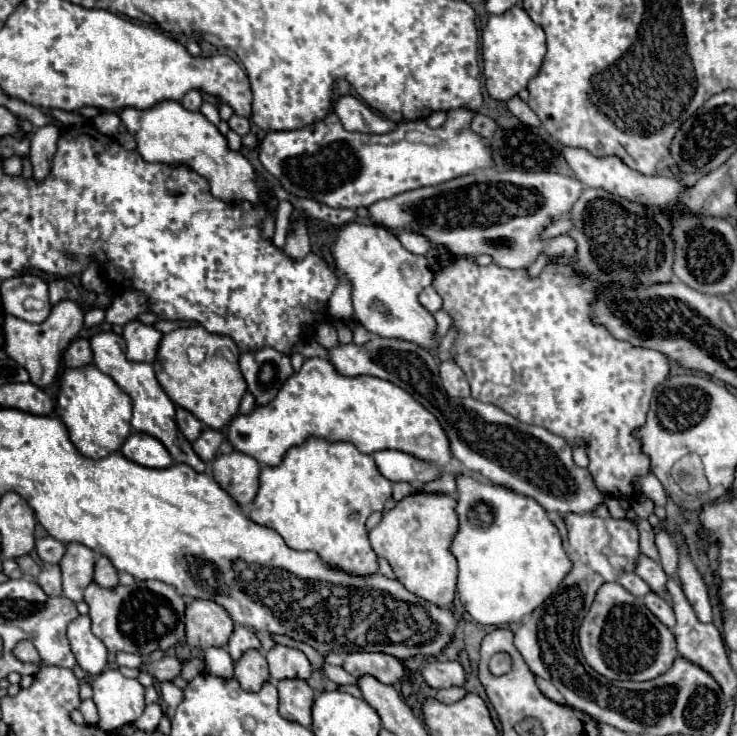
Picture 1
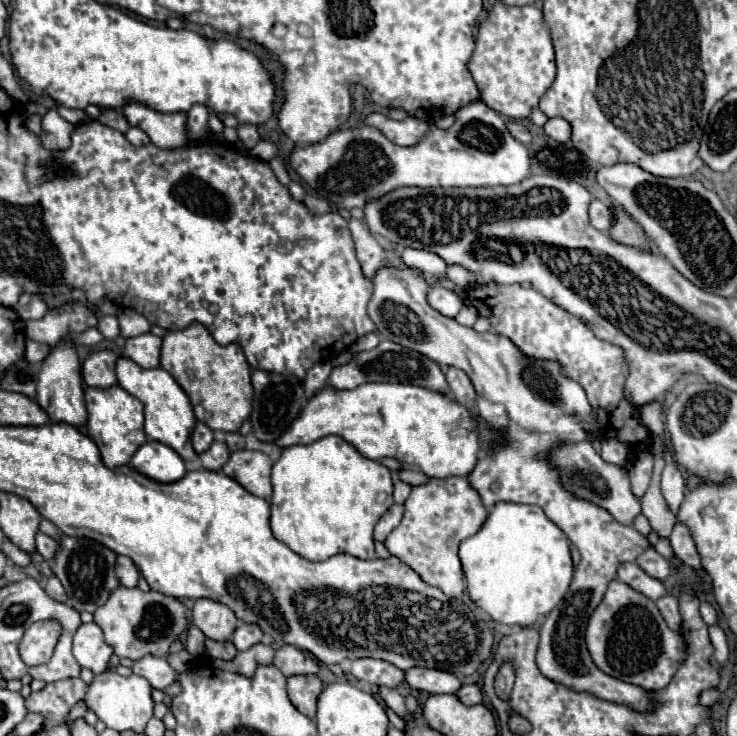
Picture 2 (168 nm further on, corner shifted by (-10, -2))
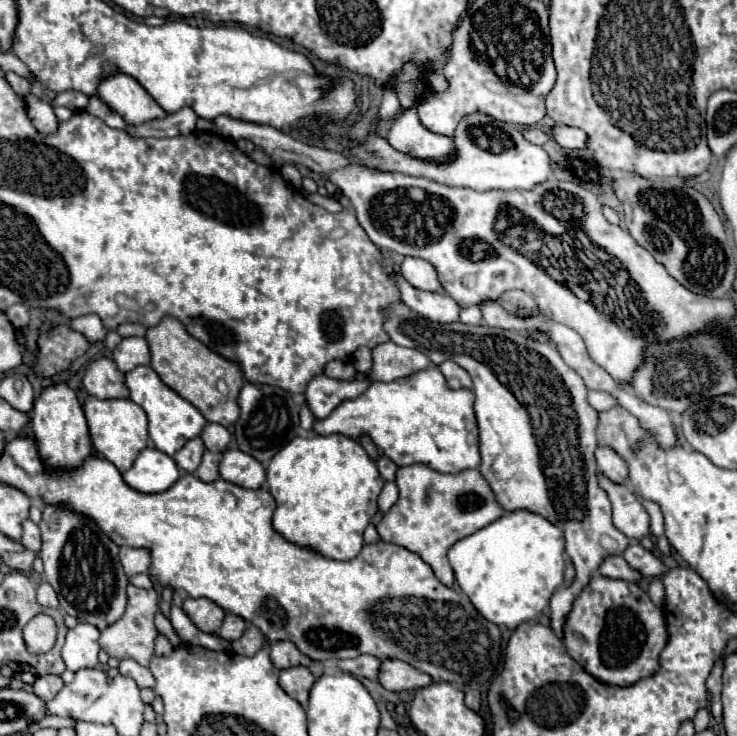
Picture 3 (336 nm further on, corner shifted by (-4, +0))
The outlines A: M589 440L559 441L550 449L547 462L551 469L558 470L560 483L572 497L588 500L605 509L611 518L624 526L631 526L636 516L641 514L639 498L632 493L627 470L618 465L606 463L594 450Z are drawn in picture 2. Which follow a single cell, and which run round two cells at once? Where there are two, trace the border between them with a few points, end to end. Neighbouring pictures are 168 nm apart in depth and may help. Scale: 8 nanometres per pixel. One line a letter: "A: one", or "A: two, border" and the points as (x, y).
A: one

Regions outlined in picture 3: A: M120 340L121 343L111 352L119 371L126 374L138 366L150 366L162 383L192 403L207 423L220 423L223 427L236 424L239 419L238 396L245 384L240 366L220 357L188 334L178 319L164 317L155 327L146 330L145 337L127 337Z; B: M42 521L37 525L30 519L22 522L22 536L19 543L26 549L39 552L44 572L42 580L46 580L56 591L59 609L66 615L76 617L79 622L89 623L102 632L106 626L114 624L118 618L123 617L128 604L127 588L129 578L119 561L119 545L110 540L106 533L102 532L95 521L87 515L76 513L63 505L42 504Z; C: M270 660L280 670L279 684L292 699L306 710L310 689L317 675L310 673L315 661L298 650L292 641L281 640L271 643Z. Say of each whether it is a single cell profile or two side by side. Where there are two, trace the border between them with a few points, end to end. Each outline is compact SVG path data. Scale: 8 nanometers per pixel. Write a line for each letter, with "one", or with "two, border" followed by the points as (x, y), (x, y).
A: two, border (145, 337), (150, 354), (149, 365)
B: two, border (39, 524), (41, 540), (39, 551)
C: two, border (309, 668), (298, 665), (280, 670)

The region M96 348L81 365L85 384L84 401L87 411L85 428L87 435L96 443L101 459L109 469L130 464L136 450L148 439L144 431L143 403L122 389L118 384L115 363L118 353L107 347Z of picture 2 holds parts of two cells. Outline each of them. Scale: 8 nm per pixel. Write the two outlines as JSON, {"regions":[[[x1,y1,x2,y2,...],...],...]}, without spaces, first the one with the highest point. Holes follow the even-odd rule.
{"regions":[[[107,347,96,348,81,365,81,375,85,386,106,388,118,384,115,363,118,353]],[[120,384,104,389,85,386,83,394,87,411,87,435,100,450,104,465,109,469,115,469,130,464,138,447,148,439,144,431,143,403,122,389]]]}

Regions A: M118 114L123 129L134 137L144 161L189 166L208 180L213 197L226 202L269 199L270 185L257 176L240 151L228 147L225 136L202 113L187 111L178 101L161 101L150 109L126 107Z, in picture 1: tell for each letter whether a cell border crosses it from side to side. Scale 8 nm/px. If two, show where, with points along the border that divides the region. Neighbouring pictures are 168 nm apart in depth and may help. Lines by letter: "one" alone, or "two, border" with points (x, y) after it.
A: one

